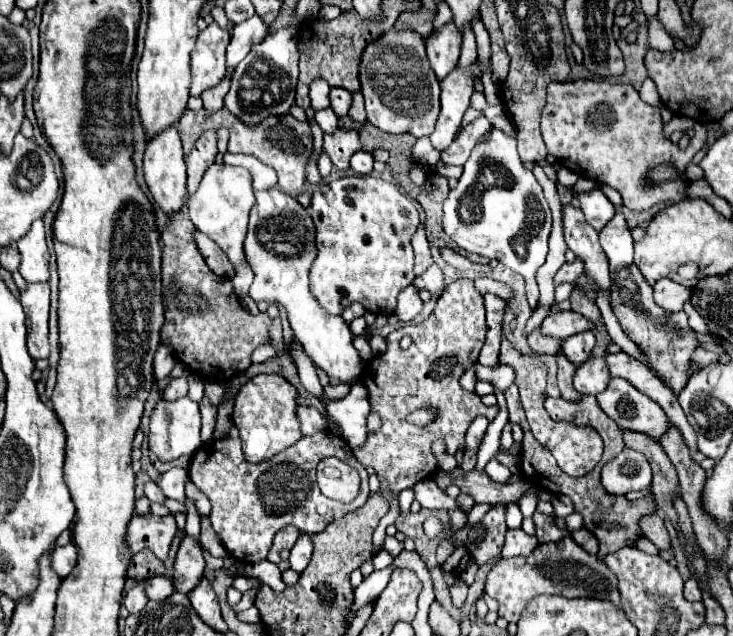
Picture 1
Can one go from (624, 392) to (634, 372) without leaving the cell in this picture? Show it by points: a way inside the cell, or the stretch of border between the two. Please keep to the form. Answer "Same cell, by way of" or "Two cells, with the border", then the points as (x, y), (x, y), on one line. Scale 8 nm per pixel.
Two cells, with the border (611, 378), (625, 379), (634, 385), (638, 391), (648, 394), (650, 399), (653, 399), (662, 407), (664, 413), (668, 416), (669, 424), (671, 424)

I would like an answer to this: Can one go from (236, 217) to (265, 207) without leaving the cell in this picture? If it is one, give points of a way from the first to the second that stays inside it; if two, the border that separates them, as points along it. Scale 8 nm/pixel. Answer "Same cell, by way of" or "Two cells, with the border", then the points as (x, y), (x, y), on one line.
Two cells, with the border (248, 295), (250, 285), (254, 282), (254, 271), (248, 264), (245, 256), (244, 241), (249, 225), (249, 214), (256, 202), (255, 190)

